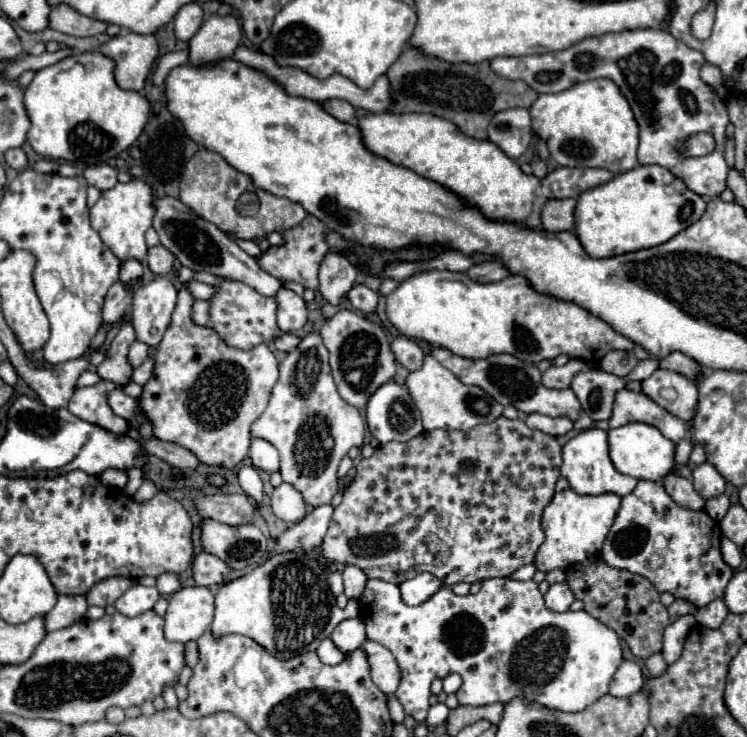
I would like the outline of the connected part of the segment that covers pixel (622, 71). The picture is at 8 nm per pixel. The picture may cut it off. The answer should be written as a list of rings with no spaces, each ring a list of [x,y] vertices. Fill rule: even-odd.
[[[644,28],[618,34],[602,34],[586,38],[562,52],[546,52],[538,56],[494,58],[492,70],[510,80],[524,80],[536,92],[562,92],[574,82],[592,78],[608,78],[618,84],[628,98],[640,126],[640,164],[658,164],[682,178],[690,190],[700,196],[716,198],[726,190],[728,164],[724,160],[724,128],[728,124],[726,102],[700,78],[704,56],[676,40],[668,30]],[[696,132],[708,132],[716,140],[714,152],[700,158],[680,158],[678,146]]]

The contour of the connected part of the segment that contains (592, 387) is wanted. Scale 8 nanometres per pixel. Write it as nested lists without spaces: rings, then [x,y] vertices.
[[[592,368],[576,374],[570,388],[578,396],[582,410],[596,422],[596,420],[608,420],[612,416],[616,392],[622,390],[624,384],[626,384],[624,378]]]

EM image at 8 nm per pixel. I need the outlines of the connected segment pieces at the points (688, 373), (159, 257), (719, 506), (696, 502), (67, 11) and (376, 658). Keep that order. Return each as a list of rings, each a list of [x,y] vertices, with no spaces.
[[[672,352],[670,356],[662,358],[660,360],[660,368],[672,370],[672,372],[678,372],[678,374],[684,374],[690,380],[696,378],[696,370],[702,370],[702,366],[696,360],[688,358],[686,354],[680,354],[680,352]]]
[[[154,246],[148,250],[146,254],[146,262],[148,262],[148,268],[154,272],[154,274],[168,274],[172,270],[172,264],[174,264],[174,256],[170,250],[166,250],[164,246]]]
[[[720,494],[720,496],[716,496],[716,498],[708,498],[704,508],[706,508],[706,512],[708,512],[714,520],[722,520],[724,514],[726,514],[726,510],[728,510],[728,506],[730,506],[728,496],[726,496],[726,494]]]
[[[668,472],[662,478],[662,486],[674,498],[674,502],[684,506],[684,508],[698,510],[698,508],[704,506],[704,498],[700,498],[700,494],[694,490],[692,482],[682,478],[682,476],[678,476],[676,472]]]
[[[60,4],[60,6],[52,6],[50,10],[50,28],[64,32],[64,34],[72,34],[72,36],[96,36],[100,32],[106,30],[106,22],[88,18],[76,10],[72,10],[72,6],[68,4]]]
[[[366,640],[362,644],[362,650],[366,650],[368,654],[368,662],[370,662],[370,672],[372,672],[372,682],[384,692],[384,694],[394,694],[396,688],[400,686],[400,666],[396,662],[396,658],[392,656],[392,652],[372,640]]]

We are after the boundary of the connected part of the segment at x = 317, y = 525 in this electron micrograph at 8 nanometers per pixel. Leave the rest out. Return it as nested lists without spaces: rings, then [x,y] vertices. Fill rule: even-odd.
[[[330,504],[318,506],[312,512],[308,512],[300,522],[296,522],[276,540],[274,554],[284,552],[284,550],[294,550],[294,552],[318,550],[328,530],[328,524],[332,520],[332,512],[334,508]]]

